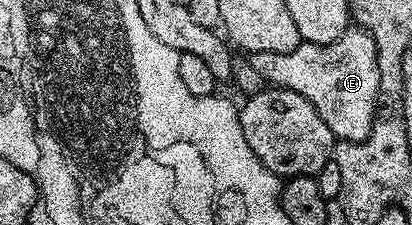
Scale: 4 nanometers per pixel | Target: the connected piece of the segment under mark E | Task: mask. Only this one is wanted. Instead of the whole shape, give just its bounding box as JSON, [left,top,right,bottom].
[249,28,384,142]

